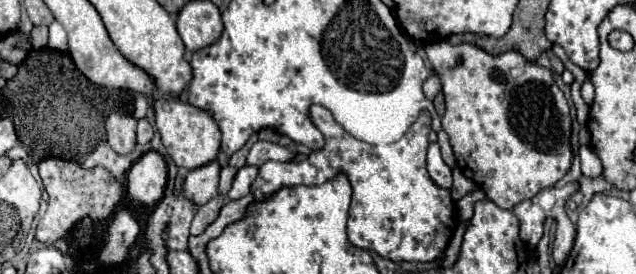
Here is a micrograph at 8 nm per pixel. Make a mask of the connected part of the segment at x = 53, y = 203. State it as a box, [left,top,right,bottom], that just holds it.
[36,157,124,245]

